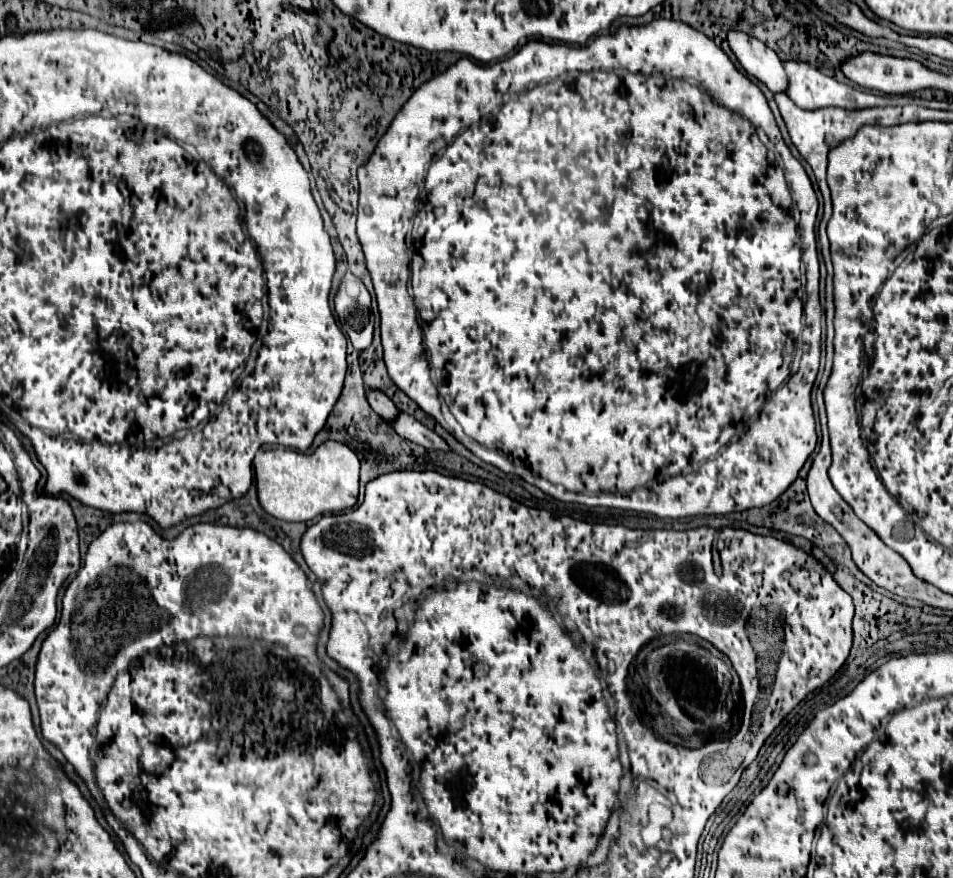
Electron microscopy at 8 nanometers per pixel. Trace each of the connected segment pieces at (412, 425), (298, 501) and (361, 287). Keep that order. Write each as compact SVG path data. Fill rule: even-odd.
M399 412L397 418L391 422L391 426L393 426L393 430L395 430L399 436L403 436L403 438L407 438L407 440L411 440L411 442L423 446L423 448L449 450L449 446L445 444L445 440L443 440L441 436L437 436L431 428L423 426L421 422L417 422L411 414Z
M335 440L317 446L315 452L305 454L285 446L261 450L255 460L257 496L261 508L287 522L309 522L321 514L349 510L357 504L359 494L359 458L357 454Z
M347 272L335 294L335 312L339 324L355 350L365 350L373 340L373 310L371 296L365 284Z

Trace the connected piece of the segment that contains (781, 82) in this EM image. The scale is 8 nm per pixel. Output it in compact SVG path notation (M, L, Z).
M731 30L727 34L727 42L747 74L755 76L771 92L785 92L785 70L781 66L779 56L767 44L739 30Z

